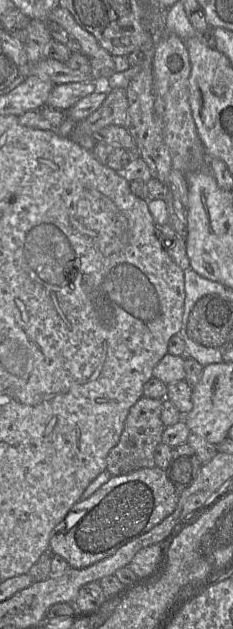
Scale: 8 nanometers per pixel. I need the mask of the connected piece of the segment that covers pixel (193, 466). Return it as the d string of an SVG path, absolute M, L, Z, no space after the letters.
M186 442L172 448L172 457L165 473L179 495L193 483L201 467L195 450Z

